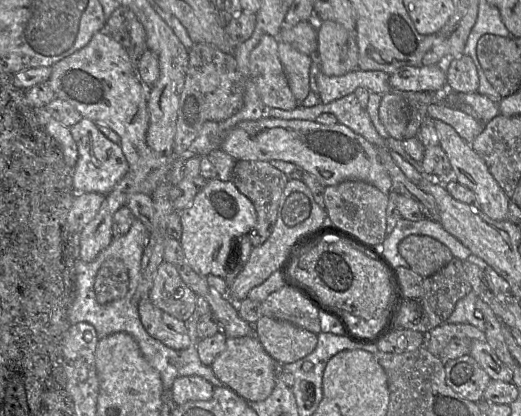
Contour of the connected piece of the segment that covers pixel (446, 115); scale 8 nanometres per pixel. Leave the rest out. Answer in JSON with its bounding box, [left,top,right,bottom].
[426,103,485,144]

